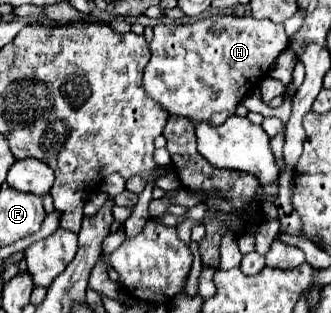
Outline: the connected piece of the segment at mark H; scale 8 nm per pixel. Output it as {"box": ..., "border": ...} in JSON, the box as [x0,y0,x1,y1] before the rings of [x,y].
{"box":[143,16,289,126],"border":[[[207,16],[193,24],[159,24],[153,28],[153,32],[155,36],[151,42],[151,60],[143,76],[145,90],[151,98],[161,102],[169,114],[189,118],[195,126],[199,122],[221,126],[229,116],[233,116],[245,94],[263,78],[267,78],[277,56],[289,46],[283,24],[275,24],[271,20],[255,20],[253,16]]]}

